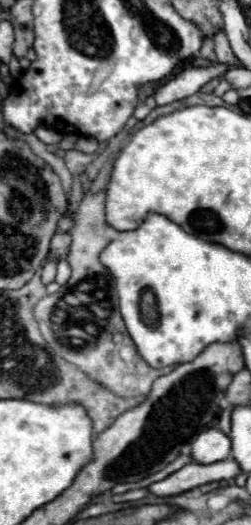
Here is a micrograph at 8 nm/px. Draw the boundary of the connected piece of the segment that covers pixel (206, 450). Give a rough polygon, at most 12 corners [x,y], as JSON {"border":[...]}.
{"border":[[211,427],[191,443],[197,463],[231,455],[231,439]]}

